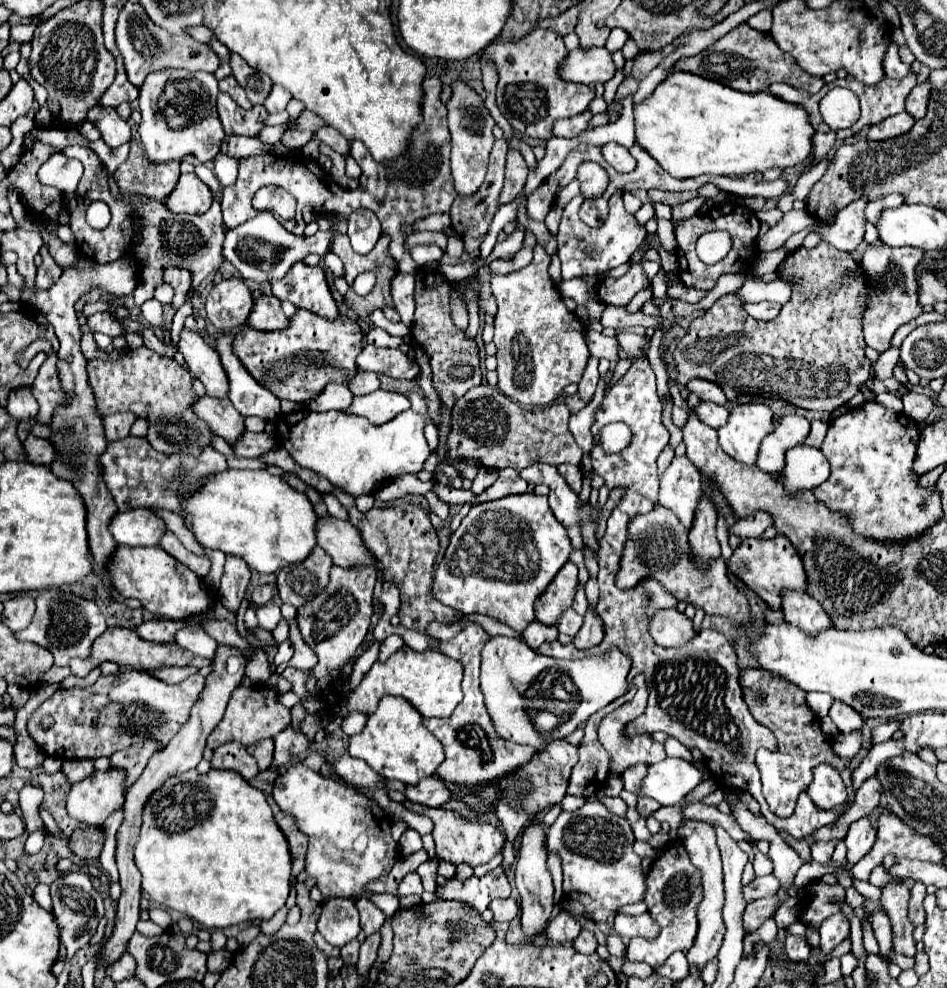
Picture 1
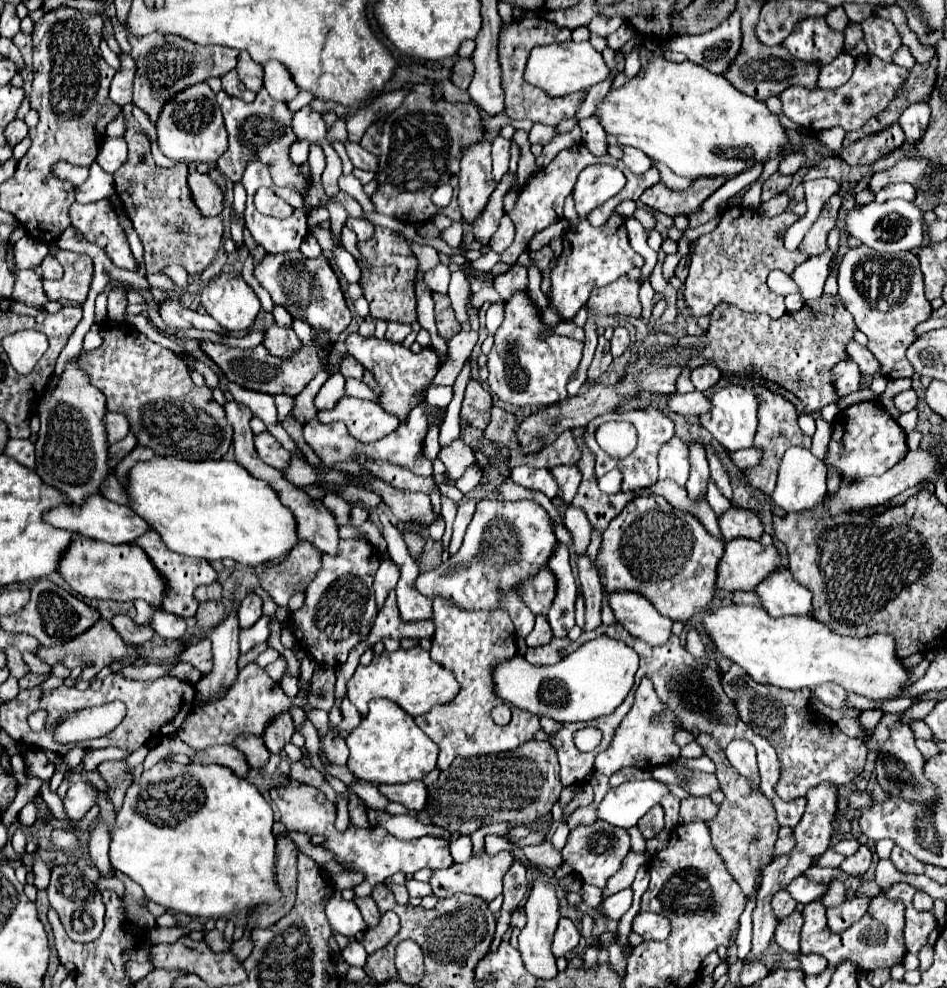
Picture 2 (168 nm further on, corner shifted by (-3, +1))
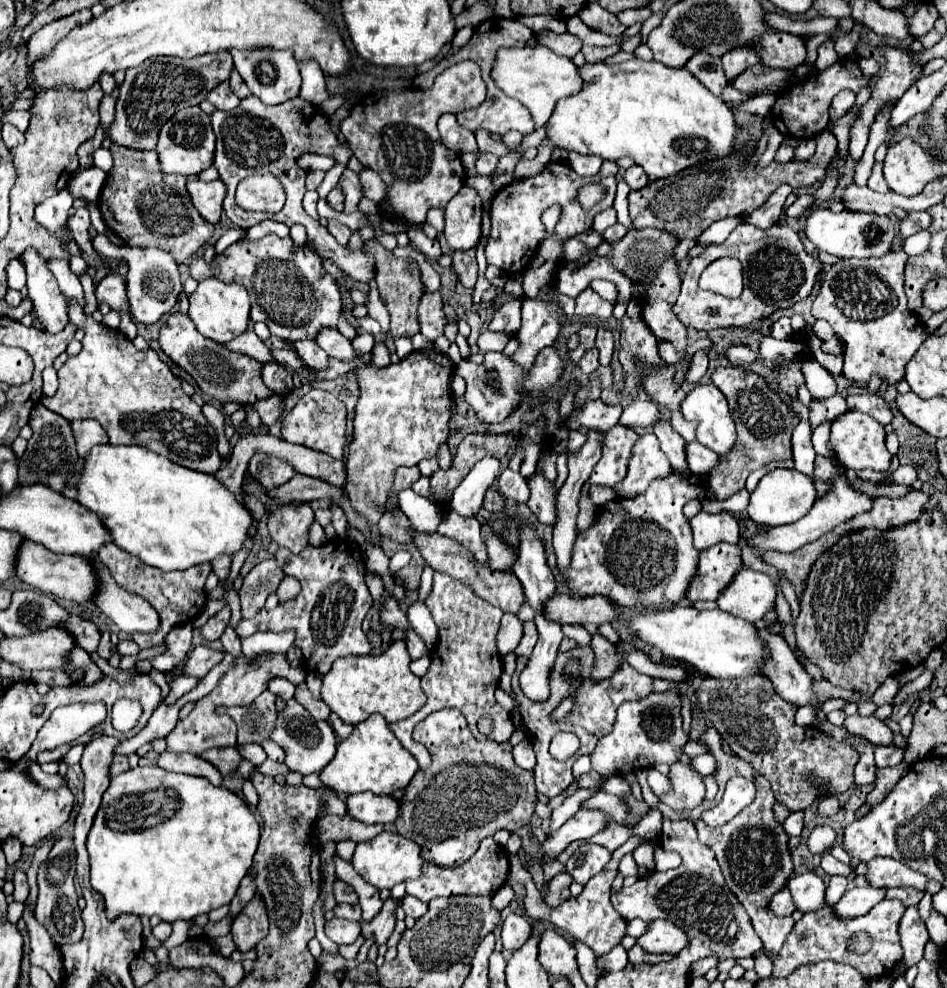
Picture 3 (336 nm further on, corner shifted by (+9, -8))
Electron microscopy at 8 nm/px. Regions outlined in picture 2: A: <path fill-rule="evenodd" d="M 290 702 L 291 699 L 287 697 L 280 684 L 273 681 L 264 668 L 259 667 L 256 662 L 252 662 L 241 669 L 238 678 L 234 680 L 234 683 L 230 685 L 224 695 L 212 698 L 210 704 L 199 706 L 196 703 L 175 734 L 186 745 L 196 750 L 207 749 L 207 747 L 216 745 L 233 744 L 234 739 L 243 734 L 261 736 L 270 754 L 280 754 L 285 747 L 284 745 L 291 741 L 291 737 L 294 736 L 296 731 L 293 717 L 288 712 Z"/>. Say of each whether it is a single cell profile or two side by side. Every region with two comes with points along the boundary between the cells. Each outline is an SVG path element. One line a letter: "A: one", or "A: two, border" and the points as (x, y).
A: two, border (287, 711), (284, 710), (279, 713), (265, 727), (261, 735)

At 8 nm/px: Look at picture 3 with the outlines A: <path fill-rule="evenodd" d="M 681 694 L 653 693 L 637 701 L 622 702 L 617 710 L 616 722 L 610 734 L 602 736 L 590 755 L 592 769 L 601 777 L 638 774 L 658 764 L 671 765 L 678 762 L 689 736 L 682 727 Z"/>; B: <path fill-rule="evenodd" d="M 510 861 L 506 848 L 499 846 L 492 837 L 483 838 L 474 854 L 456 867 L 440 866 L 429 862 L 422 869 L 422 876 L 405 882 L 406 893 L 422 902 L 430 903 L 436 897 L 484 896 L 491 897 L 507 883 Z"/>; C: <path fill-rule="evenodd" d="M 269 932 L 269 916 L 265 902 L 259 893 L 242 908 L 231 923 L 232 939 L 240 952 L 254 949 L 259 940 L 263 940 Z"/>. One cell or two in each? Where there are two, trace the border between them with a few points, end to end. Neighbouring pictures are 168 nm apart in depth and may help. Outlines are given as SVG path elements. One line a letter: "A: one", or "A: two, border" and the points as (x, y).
A: one
B: one
C: one

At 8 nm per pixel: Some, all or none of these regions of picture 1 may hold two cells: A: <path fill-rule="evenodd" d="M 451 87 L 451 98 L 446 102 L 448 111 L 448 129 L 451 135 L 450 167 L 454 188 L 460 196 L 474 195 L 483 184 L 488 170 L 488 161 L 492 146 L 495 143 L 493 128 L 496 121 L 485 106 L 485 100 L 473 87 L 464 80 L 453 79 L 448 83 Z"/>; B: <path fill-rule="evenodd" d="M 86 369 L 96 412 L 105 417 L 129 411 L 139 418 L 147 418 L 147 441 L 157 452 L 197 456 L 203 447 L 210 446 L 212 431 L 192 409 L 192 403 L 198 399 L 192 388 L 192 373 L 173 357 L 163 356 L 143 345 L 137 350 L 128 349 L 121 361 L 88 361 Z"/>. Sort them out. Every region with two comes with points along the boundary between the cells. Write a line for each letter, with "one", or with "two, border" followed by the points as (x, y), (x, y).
A: one
B: one

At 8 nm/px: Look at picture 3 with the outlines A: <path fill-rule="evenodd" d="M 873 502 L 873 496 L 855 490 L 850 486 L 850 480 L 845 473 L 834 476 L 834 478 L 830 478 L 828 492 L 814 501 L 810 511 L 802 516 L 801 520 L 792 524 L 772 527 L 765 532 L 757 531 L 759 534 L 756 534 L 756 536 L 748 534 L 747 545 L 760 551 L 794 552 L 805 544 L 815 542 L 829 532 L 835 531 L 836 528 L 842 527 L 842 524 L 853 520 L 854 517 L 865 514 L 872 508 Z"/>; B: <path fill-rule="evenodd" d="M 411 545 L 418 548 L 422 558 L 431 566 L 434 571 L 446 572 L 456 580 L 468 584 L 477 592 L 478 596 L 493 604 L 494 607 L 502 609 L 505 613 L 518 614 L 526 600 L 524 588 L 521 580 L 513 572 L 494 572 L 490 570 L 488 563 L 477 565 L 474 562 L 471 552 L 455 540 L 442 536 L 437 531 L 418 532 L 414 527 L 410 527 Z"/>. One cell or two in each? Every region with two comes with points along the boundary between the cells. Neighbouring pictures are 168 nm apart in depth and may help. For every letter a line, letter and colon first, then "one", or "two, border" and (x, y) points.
A: one
B: one

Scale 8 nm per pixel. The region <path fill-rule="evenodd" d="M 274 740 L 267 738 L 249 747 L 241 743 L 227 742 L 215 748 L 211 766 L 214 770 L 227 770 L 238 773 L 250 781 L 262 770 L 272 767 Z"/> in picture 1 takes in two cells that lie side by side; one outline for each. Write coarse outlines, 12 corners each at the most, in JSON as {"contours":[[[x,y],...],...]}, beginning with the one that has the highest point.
{"contours":[[[267,738],[246,747],[260,771],[272,767],[274,740]],[[241,743],[215,748],[214,770],[238,773],[250,781],[260,768]]]}

